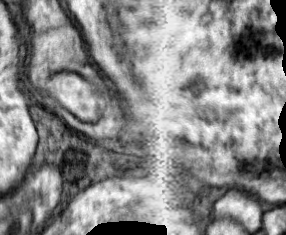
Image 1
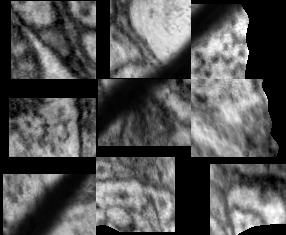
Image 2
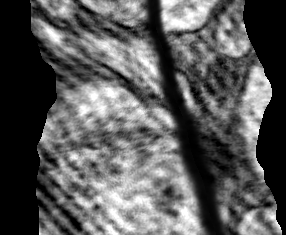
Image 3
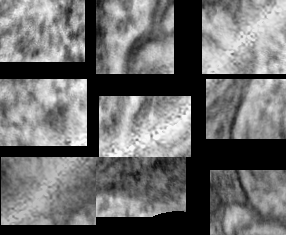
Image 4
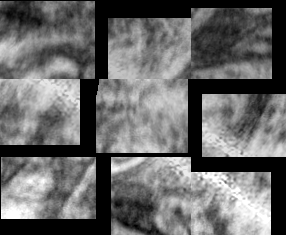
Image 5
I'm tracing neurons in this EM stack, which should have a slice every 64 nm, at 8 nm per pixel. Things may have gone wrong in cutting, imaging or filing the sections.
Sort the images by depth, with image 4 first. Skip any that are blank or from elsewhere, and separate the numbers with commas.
4, 1, 3, 5, 2

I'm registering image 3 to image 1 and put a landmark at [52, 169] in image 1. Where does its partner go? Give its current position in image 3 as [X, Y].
[221, 45]

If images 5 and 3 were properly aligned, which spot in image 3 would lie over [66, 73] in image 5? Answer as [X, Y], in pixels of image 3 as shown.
[252, 219]

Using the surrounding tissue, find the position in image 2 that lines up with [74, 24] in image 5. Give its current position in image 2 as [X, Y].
[199, 124]

